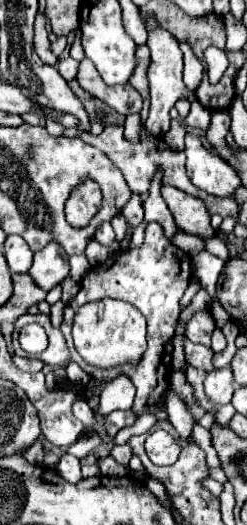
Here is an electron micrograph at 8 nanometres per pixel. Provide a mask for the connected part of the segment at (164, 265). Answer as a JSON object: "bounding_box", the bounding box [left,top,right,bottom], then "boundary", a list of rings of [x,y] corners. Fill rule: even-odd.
{"bounding_box":[60,222,191,420],"boundary":[[[149,222],[145,228],[145,242],[139,248],[115,252],[107,262],[109,262],[107,268],[93,268],[81,280],[81,290],[65,308],[60,330],[65,336],[67,348],[71,352],[71,362],[77,362],[93,380],[97,380],[101,384],[113,380],[119,374],[129,376],[129,380],[137,388],[133,412],[137,416],[155,414],[157,420],[169,420],[165,400],[167,400],[167,388],[169,388],[169,358],[171,358],[171,350],[173,350],[171,338],[175,334],[175,324],[179,318],[179,300],[181,300],[181,296],[189,284],[189,278],[191,278],[189,256],[179,252],[177,246],[173,246],[163,236],[163,228],[157,222]],[[107,296],[131,302],[133,306],[137,306],[141,310],[141,314],[147,320],[147,350],[145,350],[139,366],[117,366],[111,370],[97,370],[93,366],[87,366],[87,362],[81,360],[81,356],[77,354],[71,334],[75,312],[83,304],[93,302],[93,300],[101,300]]]}

